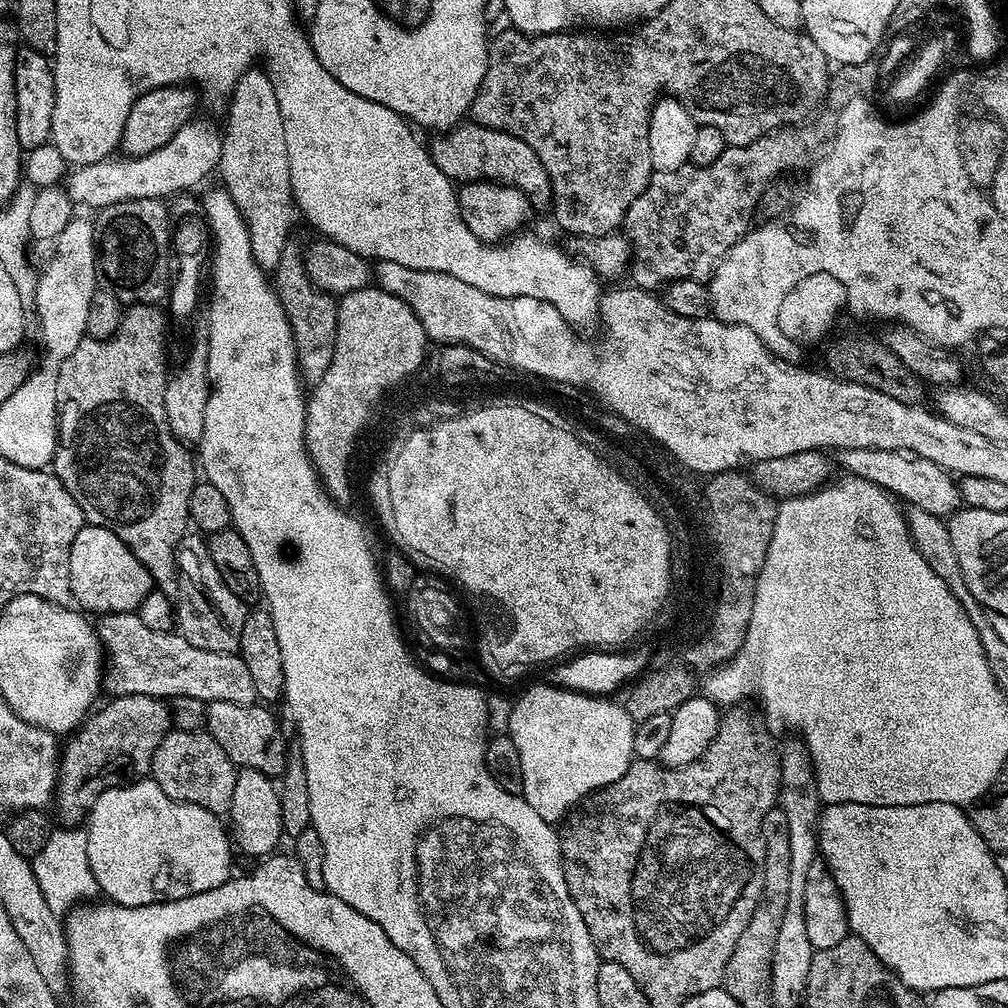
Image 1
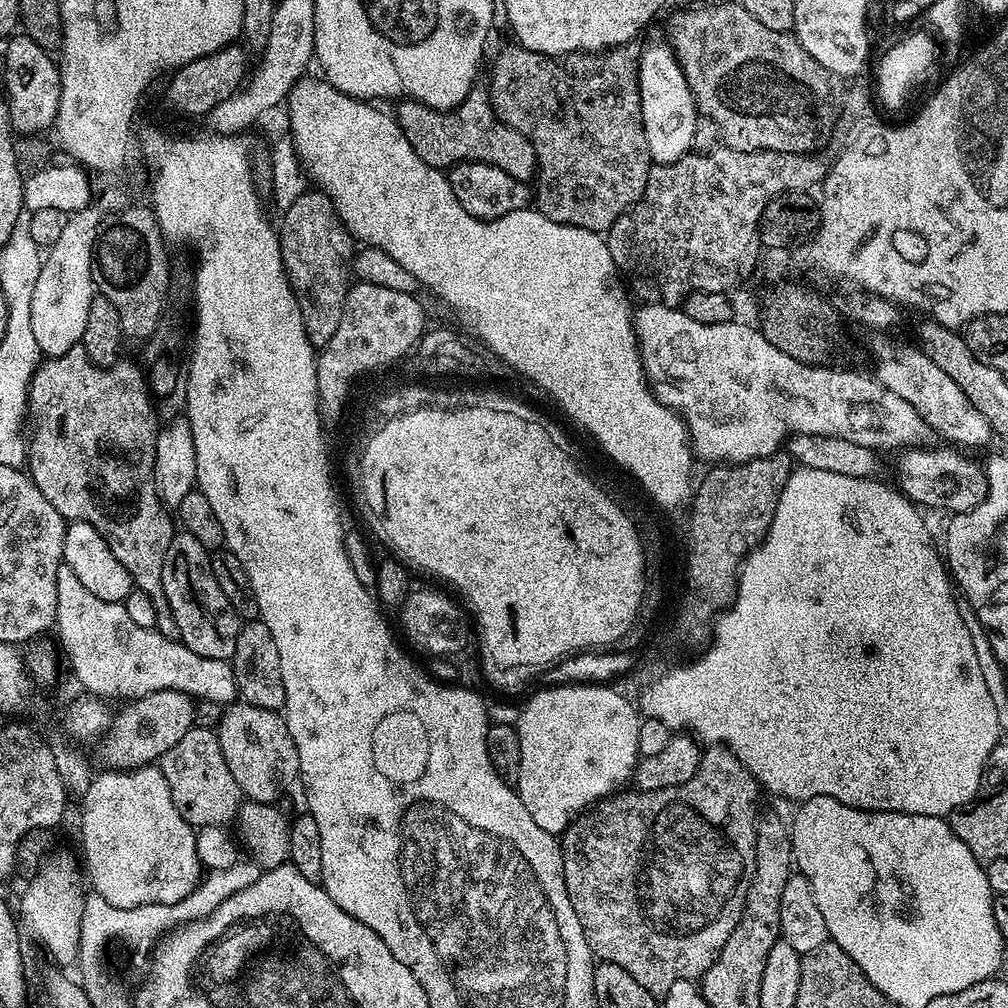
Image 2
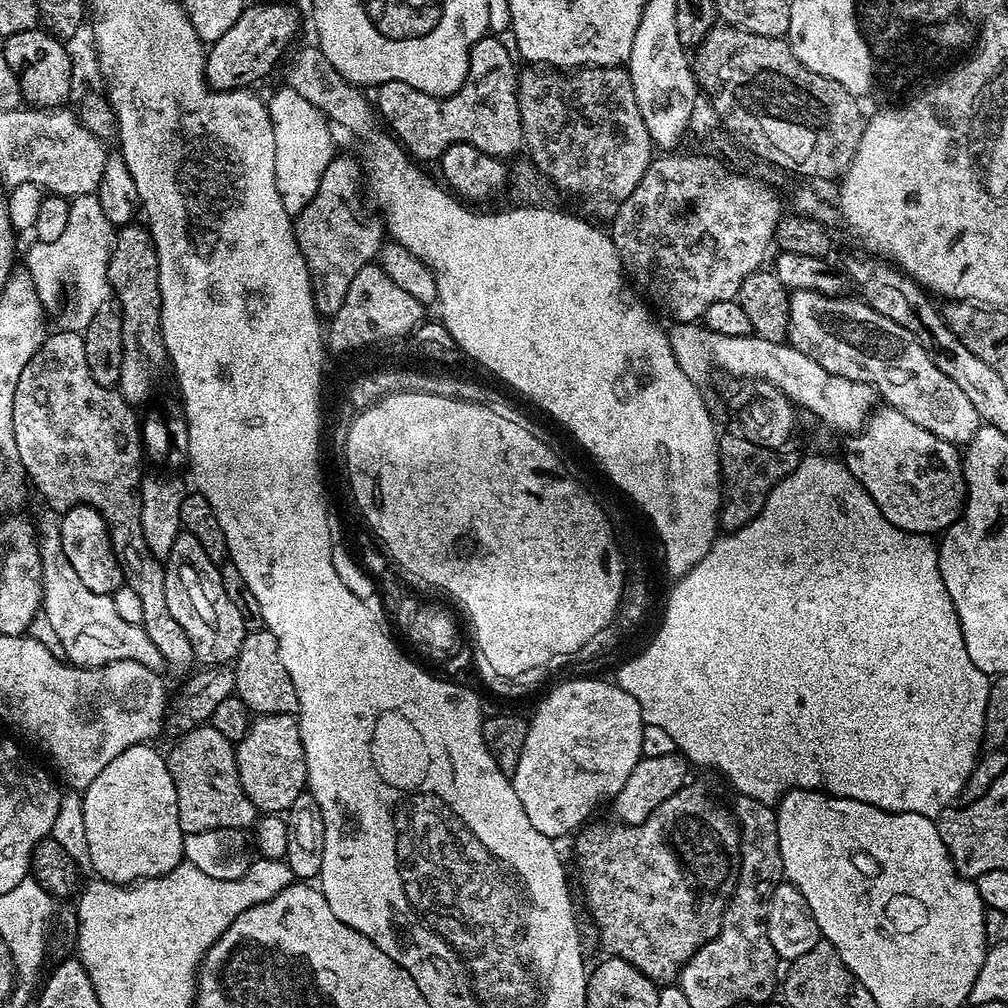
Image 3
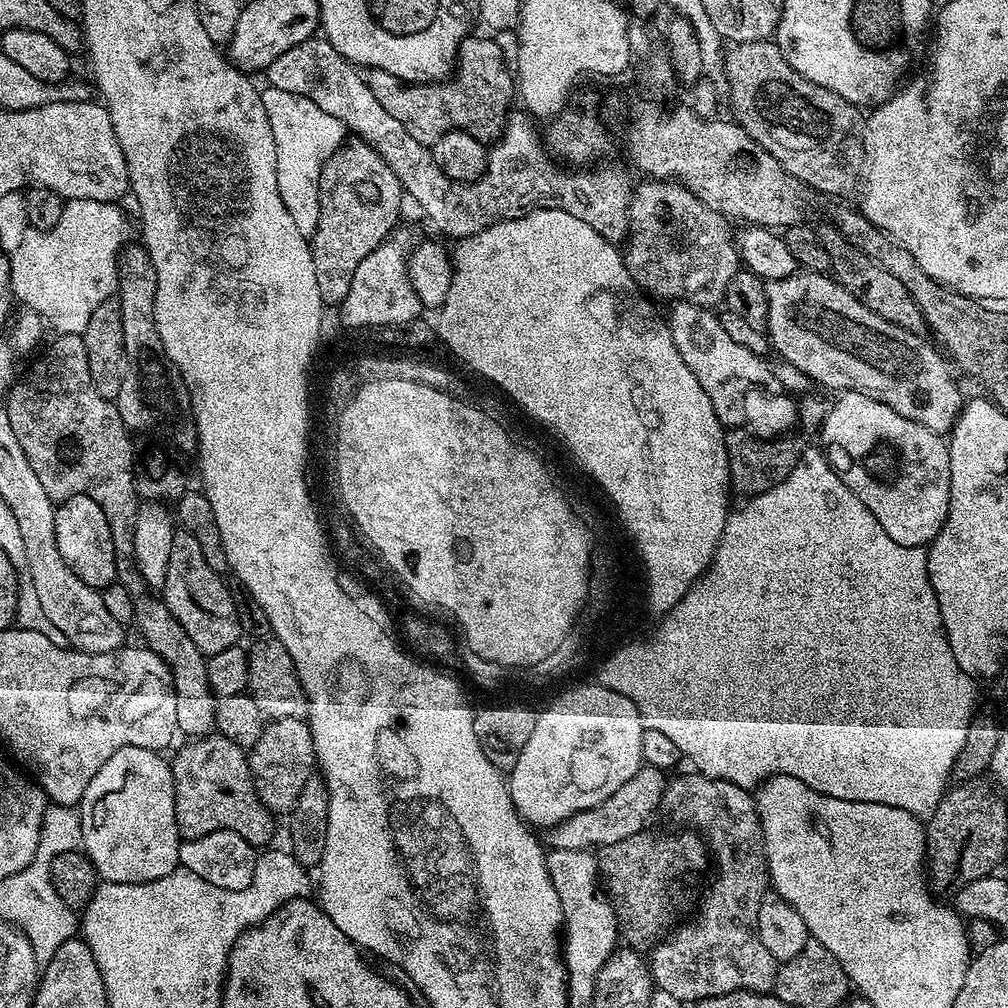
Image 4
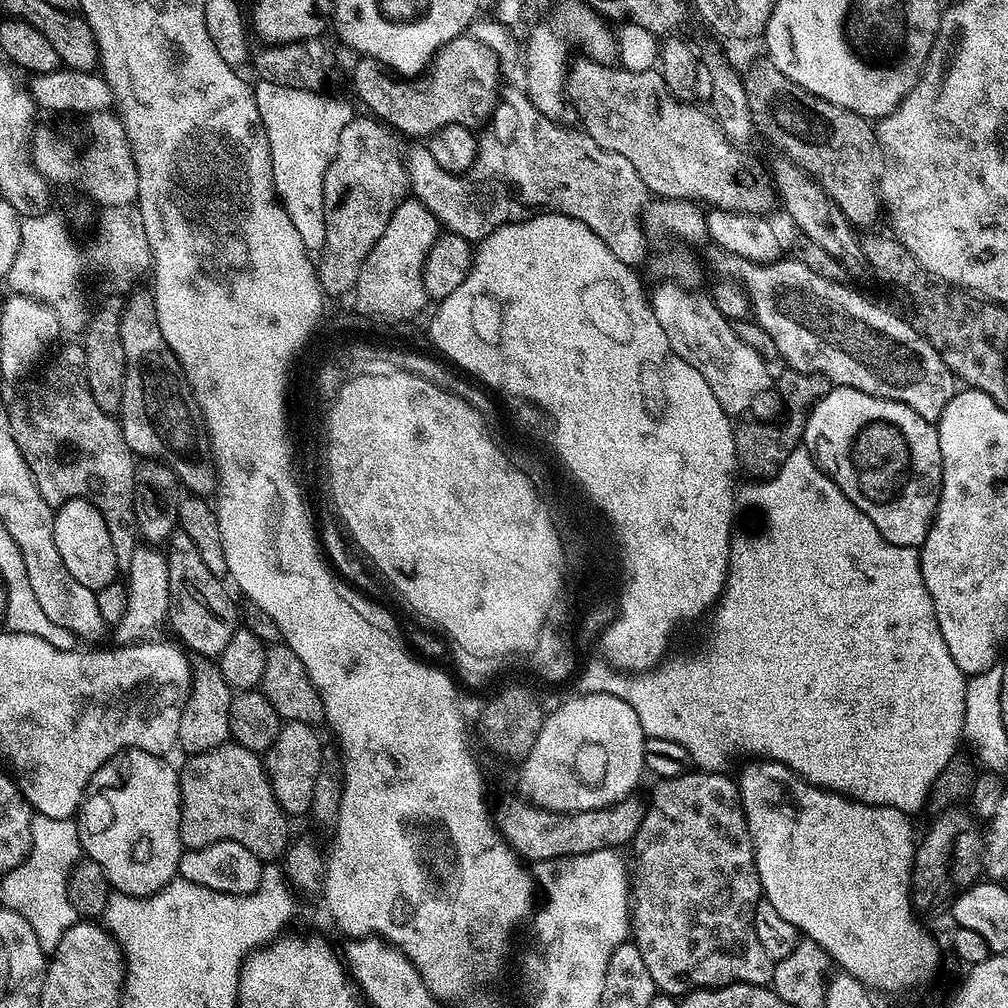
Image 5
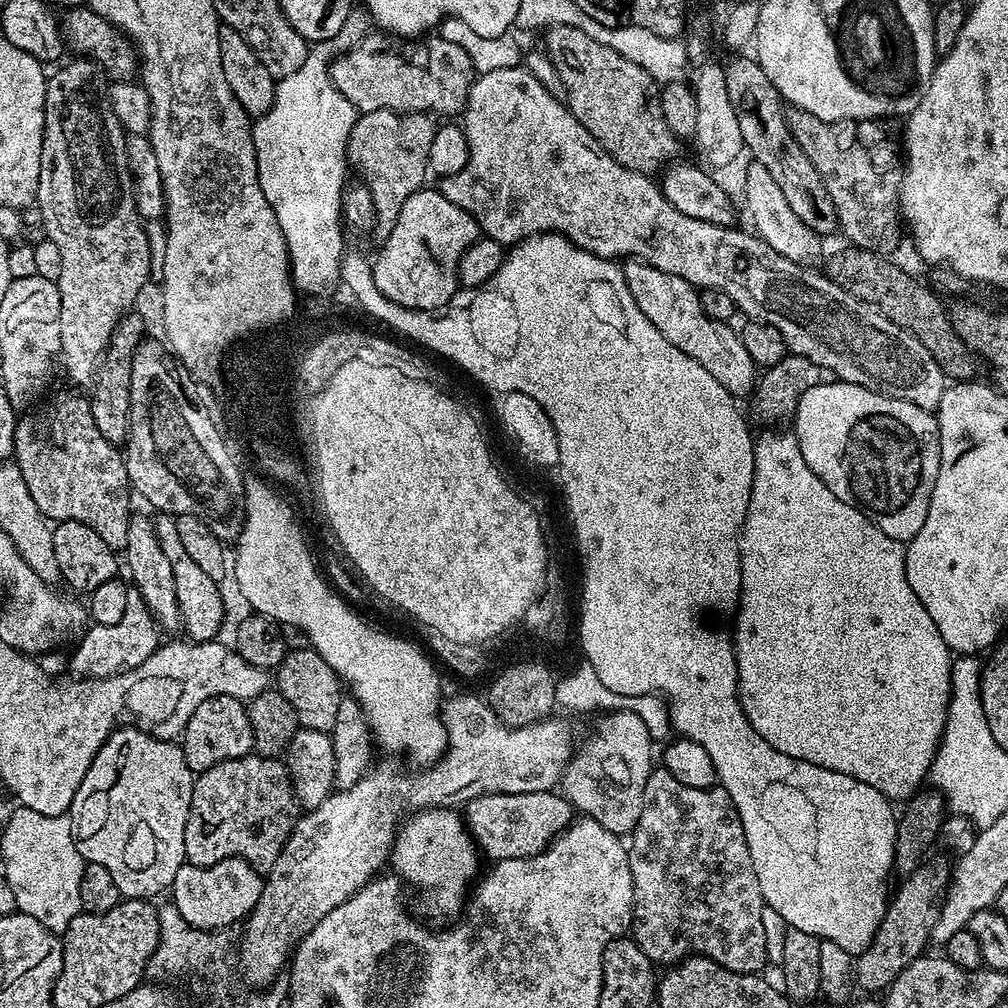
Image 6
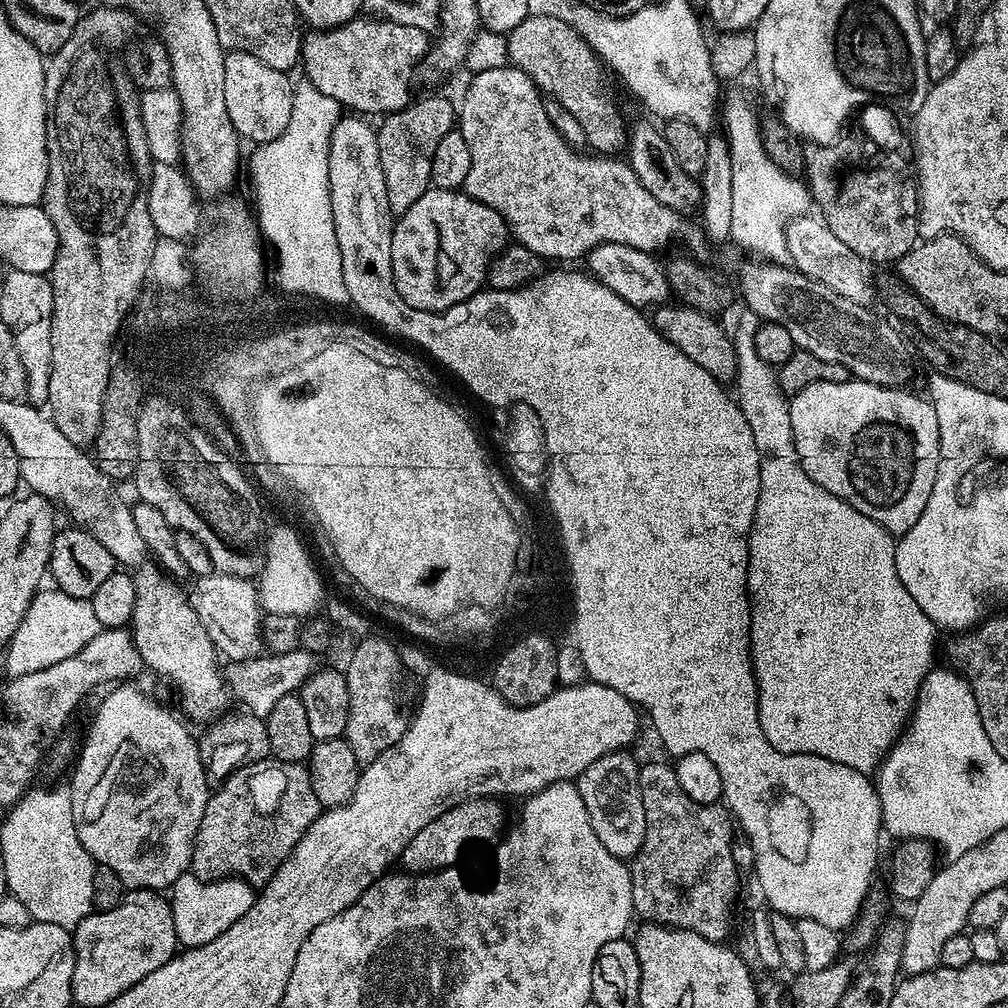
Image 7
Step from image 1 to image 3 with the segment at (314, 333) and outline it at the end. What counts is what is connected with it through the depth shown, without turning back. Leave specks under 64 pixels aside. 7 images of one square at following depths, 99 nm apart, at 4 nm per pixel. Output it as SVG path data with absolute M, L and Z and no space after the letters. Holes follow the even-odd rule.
M337 154L332 157L330 166L326 166L326 174L322 174L322 182L318 182L318 194L310 198L310 202L294 218L296 241L302 250L302 258L306 258L306 266L312 283L312 297L317 313L321 317L331 318L338 310L342 310L342 302L350 290L350 282L354 282L354 274L367 264L373 263L380 255L380 248L386 242L386 224L379 215L371 216L364 209L362 191L362 164L352 156Z

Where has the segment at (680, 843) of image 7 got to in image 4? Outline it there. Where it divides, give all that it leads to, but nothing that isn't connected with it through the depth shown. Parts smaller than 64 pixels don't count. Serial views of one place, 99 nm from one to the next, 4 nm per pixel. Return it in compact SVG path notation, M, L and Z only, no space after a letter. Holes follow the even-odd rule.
M699 774L691 775L673 775L669 779L663 807L696 824L692 826L706 841L707 847L716 848L716 868L720 873L717 874L712 889L704 896L696 928L684 928L680 933L677 931L671 938L651 949L650 967L655 987L666 994L674 994L674 998L678 998L684 1006L692 1006L697 1000L721 996L727 992L771 993L776 987L778 961L770 954L770 950L766 950L766 946L762 946L760 935L756 933L758 906L770 890L768 860L764 857L764 835L756 809L756 797L749 789L734 786L734 782L715 780Z

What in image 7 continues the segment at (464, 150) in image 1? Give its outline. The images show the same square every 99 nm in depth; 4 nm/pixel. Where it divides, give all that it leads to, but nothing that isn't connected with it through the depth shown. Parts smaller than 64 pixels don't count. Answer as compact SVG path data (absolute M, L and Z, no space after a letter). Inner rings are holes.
M357 18L337 28L312 30L302 40L302 69L307 83L330 94L341 109L356 114L397 112L413 99L412 75L430 51L428 35L425 29L387 18Z

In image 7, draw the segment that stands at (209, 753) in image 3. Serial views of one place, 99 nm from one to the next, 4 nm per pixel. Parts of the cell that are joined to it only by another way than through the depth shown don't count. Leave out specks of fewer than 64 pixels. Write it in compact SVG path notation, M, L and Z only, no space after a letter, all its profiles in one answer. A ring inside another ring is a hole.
M273 758L259 760L253 764L243 764L219 781L217 788L220 789L217 792L215 789L208 797L196 841L192 844L191 875L199 880L223 880L226 876L239 876L253 886L263 886L321 814L322 806L318 802L318 794L314 794L307 767L303 763Z

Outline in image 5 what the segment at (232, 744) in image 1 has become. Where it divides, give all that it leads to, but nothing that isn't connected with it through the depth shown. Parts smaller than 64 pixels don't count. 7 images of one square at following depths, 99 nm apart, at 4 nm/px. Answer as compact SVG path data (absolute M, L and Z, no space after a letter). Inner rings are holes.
M288 722L281 727L276 741L269 746L266 753L268 777L272 782L278 802L284 813L290 818L308 816L312 810L314 786L318 782L320 769L326 763L324 748L320 745L320 736L315 727L302 722Z

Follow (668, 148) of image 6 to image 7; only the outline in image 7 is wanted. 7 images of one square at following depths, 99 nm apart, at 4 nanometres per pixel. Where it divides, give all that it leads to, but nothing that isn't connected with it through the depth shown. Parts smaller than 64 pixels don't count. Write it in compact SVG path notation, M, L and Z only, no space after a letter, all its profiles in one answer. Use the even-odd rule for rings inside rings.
M530 16L514 30L507 33L508 38L508 64L513 68L522 70L529 78L535 82L537 89L545 97L552 97L562 104L566 110L574 114L575 121L585 130L587 147L596 154L616 154L628 143L629 125L624 125L624 116L620 113L620 108L616 105L616 100L612 97L612 92L608 89L608 84L604 81L605 65L601 59L593 52L590 45L579 36L578 30L562 18L546 18L545 16Z

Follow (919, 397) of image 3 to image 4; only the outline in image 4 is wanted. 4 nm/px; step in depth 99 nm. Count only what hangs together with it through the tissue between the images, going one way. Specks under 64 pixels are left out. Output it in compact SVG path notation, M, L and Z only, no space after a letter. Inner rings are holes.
M797 270L793 276L769 280L766 284L766 295L768 297L766 331L770 337L770 344L782 355L780 357L787 360L787 363L805 372L805 375L813 381L818 380L832 388L840 388L836 390L866 394L890 406L898 414L917 420L931 432L951 433L962 407L960 388L956 385L951 370L948 369L949 361L943 355L940 357L924 341L923 335L911 332L910 329L898 326L894 322L886 322L886 318L862 306L862 302L858 302L854 294L847 292L831 275L823 272Z

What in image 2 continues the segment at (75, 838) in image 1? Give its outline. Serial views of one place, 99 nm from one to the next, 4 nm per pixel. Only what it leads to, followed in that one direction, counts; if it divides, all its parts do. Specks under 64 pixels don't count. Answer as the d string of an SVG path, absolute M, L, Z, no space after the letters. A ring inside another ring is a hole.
M66 852L58 853L49 855L42 863L35 877L27 881L26 890L20 900L20 910L25 922L38 936L47 952L59 963L57 965L68 968L70 964L75 965L80 957L82 911L85 905L86 888L77 857L75 860L72 855Z

